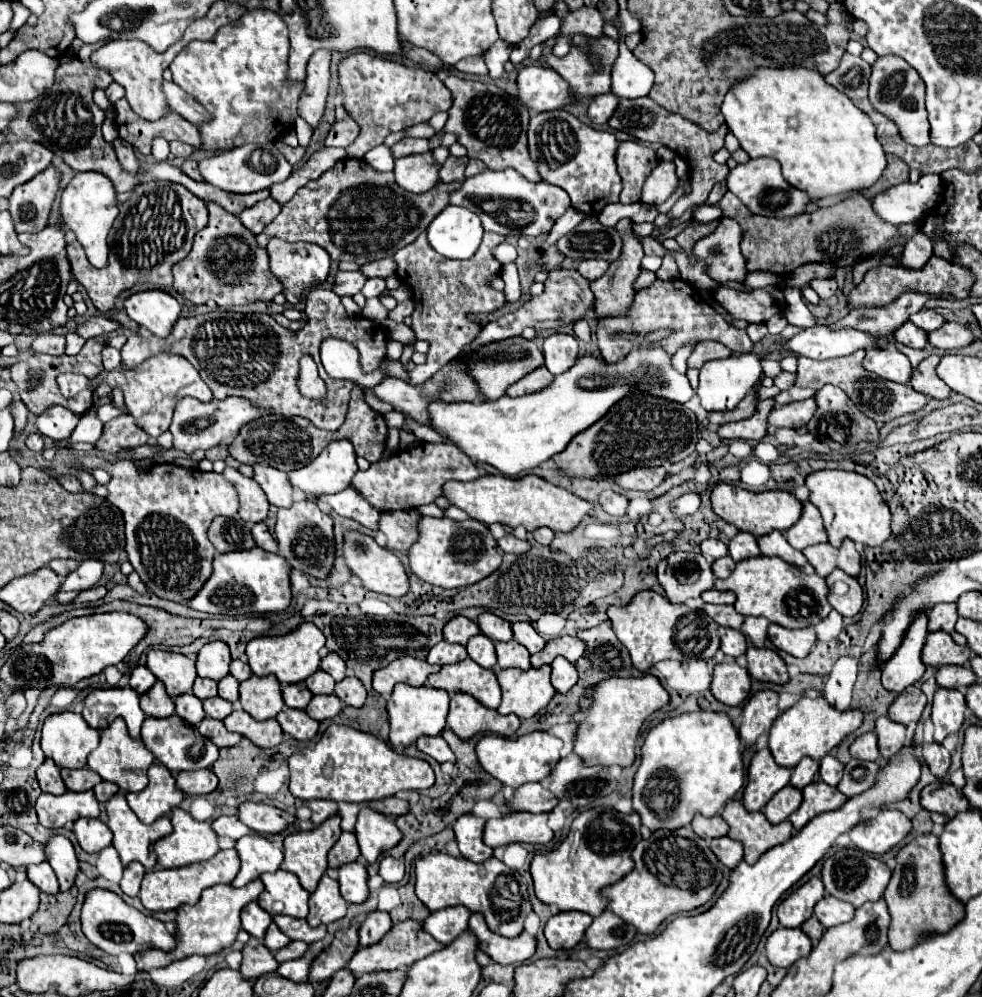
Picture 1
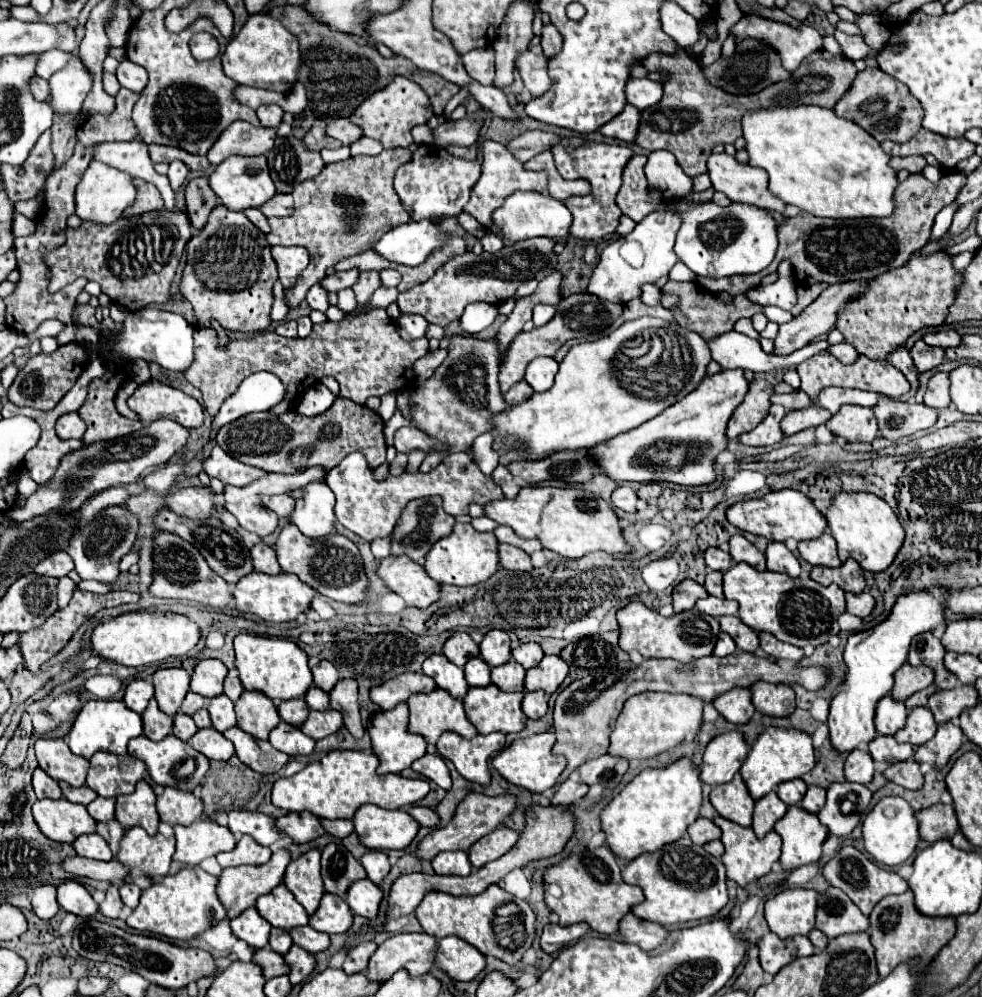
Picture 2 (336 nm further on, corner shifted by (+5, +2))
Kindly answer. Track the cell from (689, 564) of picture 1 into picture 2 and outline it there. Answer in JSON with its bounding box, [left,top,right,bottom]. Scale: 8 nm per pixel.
[673,578,707,612]

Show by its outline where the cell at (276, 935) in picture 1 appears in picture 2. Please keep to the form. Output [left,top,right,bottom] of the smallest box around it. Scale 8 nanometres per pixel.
[269,928,293,954]

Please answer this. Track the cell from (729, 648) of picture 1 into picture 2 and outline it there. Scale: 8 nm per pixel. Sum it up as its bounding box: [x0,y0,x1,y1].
[713,632,737,656]

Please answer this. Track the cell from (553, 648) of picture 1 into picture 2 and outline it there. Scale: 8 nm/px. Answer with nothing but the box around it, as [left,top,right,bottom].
[525,656,569,694]

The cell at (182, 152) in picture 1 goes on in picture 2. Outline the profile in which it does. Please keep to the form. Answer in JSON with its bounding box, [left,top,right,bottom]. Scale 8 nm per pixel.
[167,160,189,190]

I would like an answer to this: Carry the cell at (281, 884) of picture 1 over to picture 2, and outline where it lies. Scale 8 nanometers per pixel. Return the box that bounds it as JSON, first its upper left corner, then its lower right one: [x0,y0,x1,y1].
[255,884,309,930]

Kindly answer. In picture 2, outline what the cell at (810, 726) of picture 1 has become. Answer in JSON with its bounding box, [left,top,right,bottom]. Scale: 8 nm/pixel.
[741,726,817,800]

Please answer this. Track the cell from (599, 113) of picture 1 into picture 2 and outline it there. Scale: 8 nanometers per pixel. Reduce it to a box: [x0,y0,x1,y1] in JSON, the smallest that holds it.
[599,104,639,142]

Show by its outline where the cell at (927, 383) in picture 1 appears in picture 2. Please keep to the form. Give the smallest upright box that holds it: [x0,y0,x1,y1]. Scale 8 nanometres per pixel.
[925,372,949,408]

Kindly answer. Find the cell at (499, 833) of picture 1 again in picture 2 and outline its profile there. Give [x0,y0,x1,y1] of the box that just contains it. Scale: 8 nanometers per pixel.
[469,826,521,868]

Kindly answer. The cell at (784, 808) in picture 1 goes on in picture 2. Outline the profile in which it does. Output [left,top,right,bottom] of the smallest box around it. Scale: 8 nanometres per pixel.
[751,792,787,838]

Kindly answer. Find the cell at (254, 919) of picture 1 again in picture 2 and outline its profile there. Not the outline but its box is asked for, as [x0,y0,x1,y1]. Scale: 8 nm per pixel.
[231,908,271,948]

